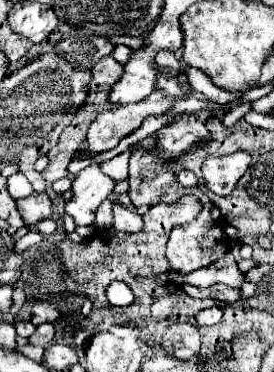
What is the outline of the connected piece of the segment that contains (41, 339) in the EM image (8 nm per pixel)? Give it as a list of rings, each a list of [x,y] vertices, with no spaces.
[[[39,324],[35,328],[35,332],[27,338],[27,342],[33,346],[47,346],[53,340],[53,336],[55,336],[53,324]]]

